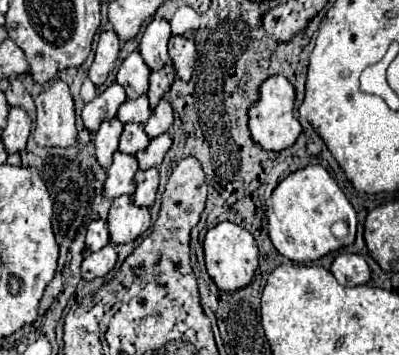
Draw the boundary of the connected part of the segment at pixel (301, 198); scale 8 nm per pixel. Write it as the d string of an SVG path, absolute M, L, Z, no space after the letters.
M308 165L304 169L294 171L292 175L288 175L272 191L270 199L266 201L266 221L272 245L278 249L278 253L282 253L284 257L288 257L290 261L296 261L296 263L316 261L326 253L338 251L340 247L346 247L346 245L354 243L356 223L358 223L354 207L350 205L346 195L340 191L338 183L328 175L328 171L322 165Z

